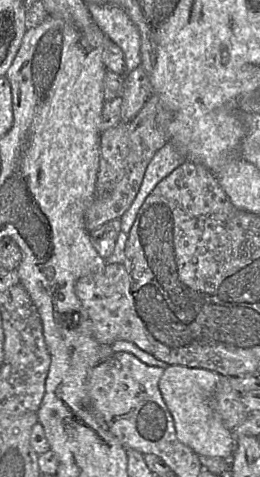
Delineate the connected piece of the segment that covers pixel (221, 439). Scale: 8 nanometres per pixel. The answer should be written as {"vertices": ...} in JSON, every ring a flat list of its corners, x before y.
{"vertices":[[170,365,159,380,159,390,173,417,178,440,198,456,229,460,235,448,235,436,225,427,212,403,220,379,220,374,210,370]]}

